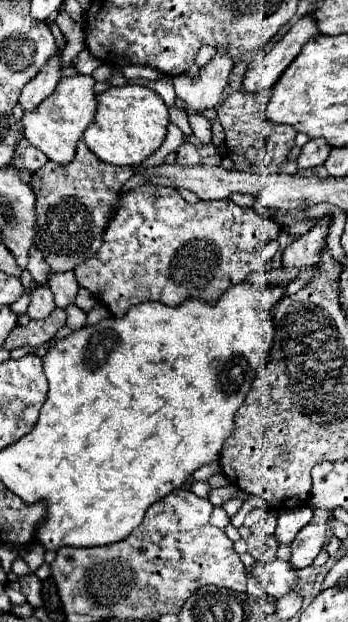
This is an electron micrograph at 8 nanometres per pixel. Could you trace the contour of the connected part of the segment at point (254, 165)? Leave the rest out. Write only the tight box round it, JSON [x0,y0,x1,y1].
[215,90,297,176]

